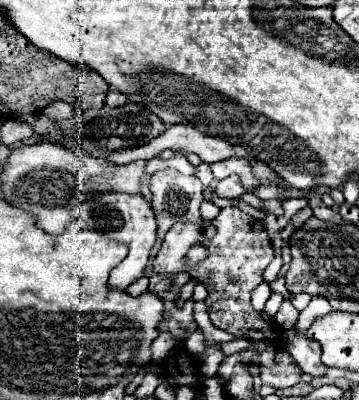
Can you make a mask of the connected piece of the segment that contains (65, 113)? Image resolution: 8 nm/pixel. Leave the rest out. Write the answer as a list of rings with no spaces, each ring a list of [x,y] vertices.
[[[54,100],[50,102],[46,108],[44,108],[44,114],[52,120],[70,120],[76,116],[76,112],[72,110],[72,106],[68,102],[60,102],[60,100]]]

